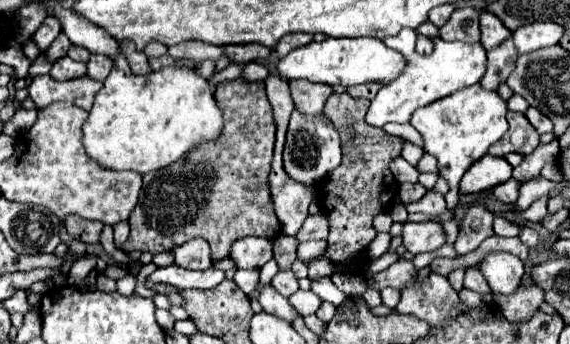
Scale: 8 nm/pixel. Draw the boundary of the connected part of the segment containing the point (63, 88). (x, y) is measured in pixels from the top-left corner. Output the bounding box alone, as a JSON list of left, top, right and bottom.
[28,75,102,111]

